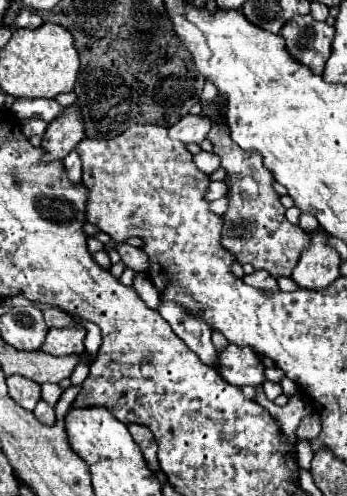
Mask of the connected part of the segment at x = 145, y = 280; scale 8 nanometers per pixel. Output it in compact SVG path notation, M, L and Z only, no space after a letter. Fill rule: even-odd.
M137 272L135 280L133 280L133 288L137 290L137 294L141 296L141 300L149 306L149 308L157 308L159 306L159 296L155 286L151 284L149 276L145 272Z

